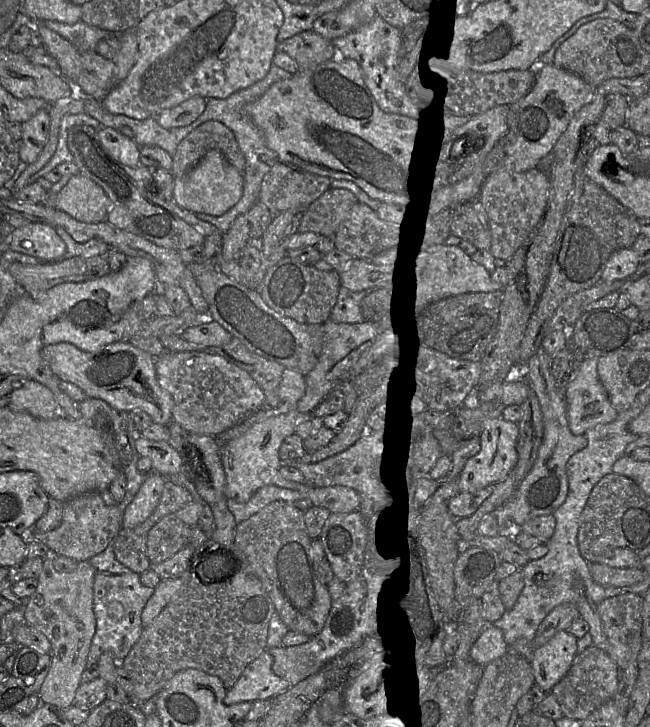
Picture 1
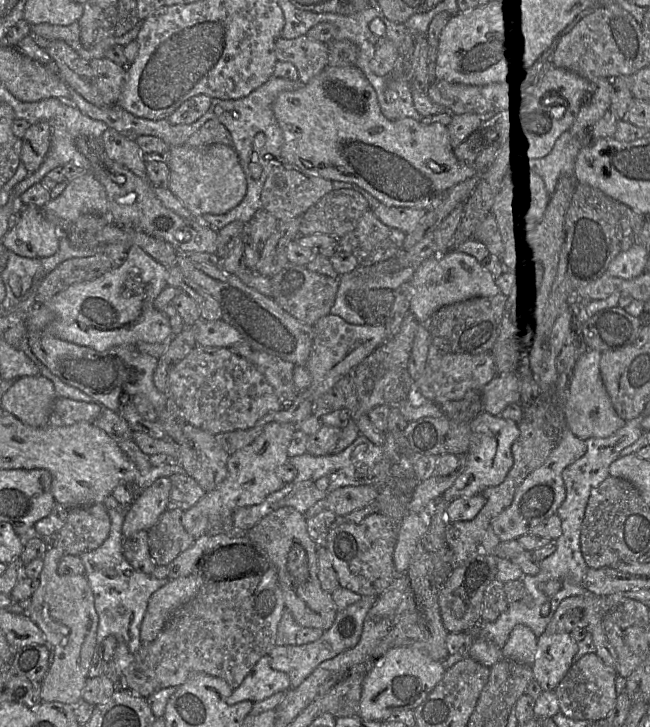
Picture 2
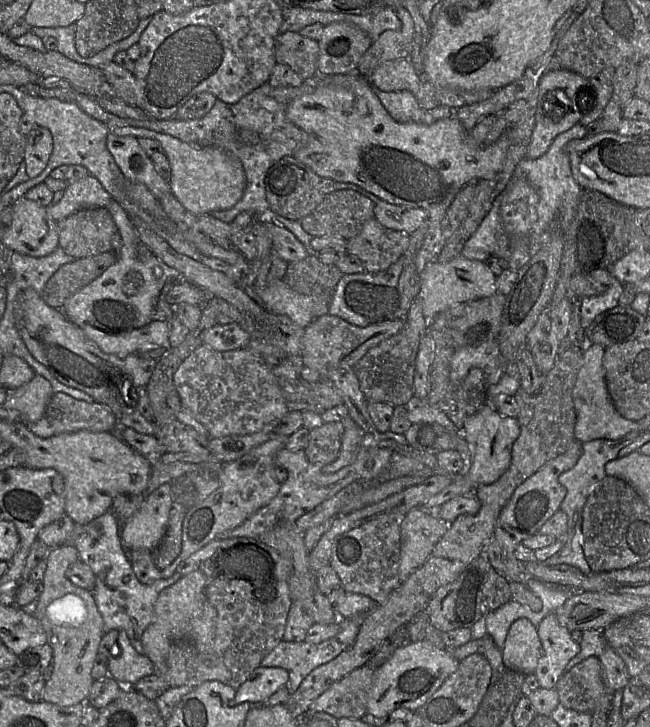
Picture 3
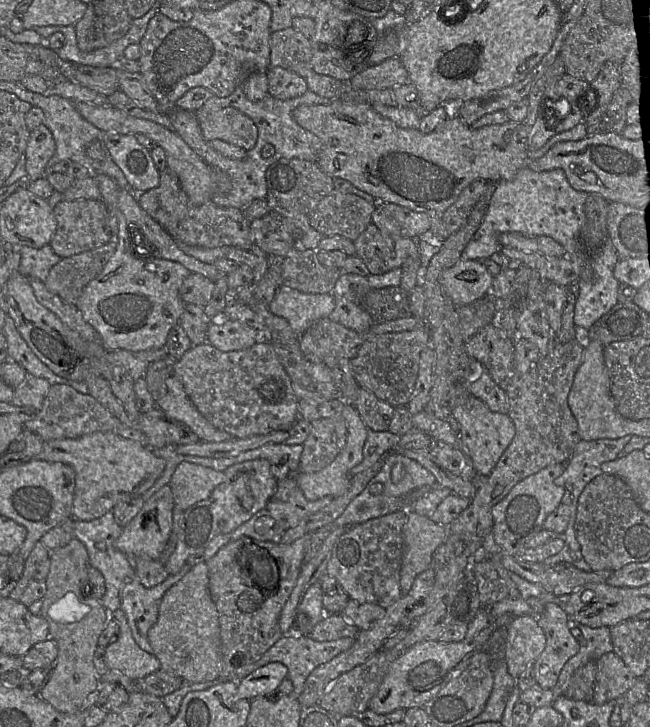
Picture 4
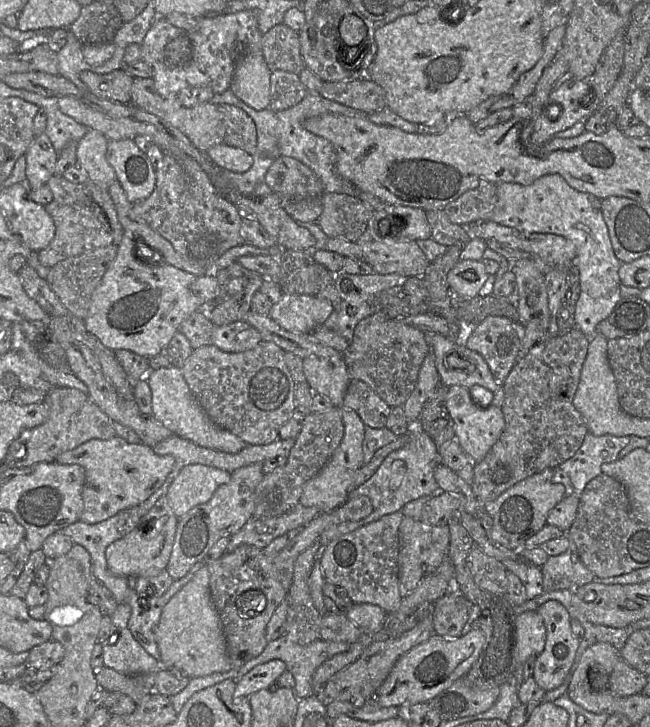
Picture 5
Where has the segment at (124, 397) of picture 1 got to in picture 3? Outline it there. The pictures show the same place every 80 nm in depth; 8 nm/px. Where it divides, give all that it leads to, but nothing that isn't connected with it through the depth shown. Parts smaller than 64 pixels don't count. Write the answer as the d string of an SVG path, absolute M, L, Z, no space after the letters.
M28 287L15 303L16 327L30 353L61 383L87 393L97 403L114 406L117 403L118 375L128 377L138 388L147 386L157 360L144 358L137 353L121 358L103 352L98 345L70 320L61 309L50 307L40 293Z

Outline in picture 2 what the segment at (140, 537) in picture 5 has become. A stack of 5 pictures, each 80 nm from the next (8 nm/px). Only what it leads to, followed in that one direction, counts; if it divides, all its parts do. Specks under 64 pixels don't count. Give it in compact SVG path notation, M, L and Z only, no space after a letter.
M160 477L140 491L131 506L126 509L122 535L128 538L138 531L148 531L167 510L171 483L168 477Z

